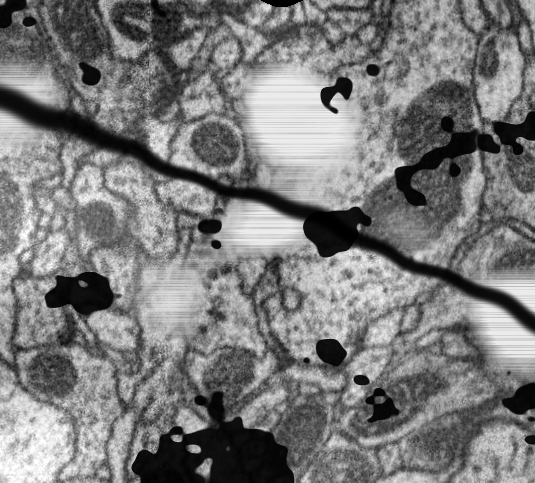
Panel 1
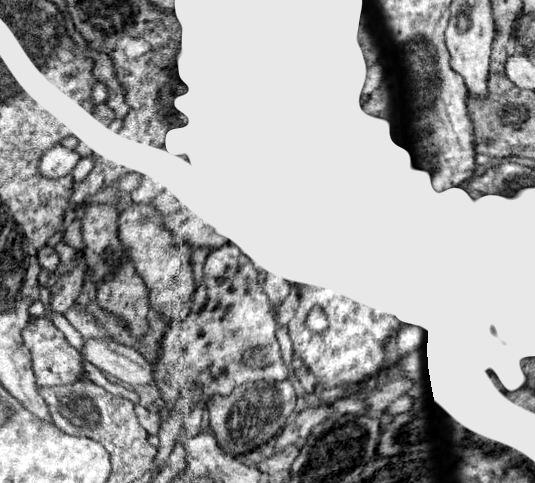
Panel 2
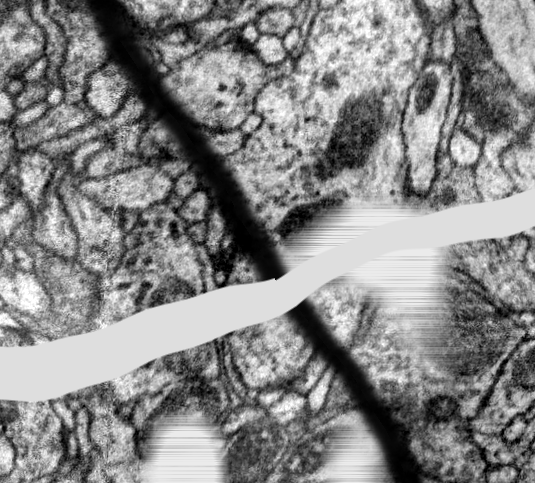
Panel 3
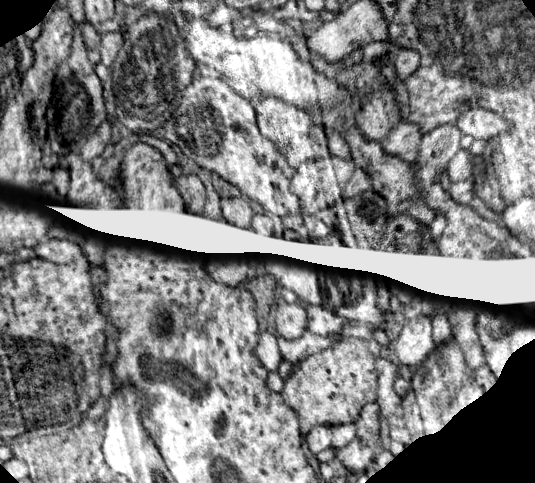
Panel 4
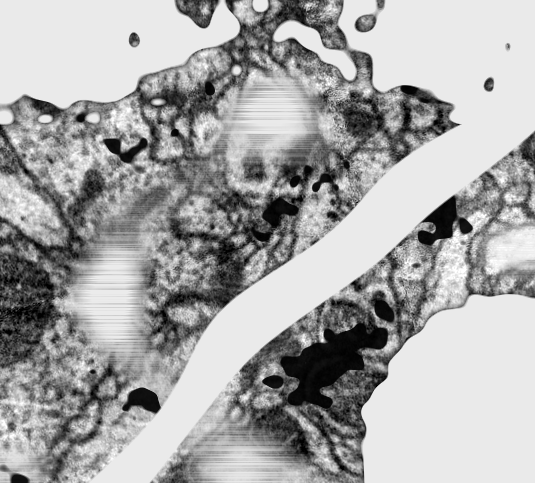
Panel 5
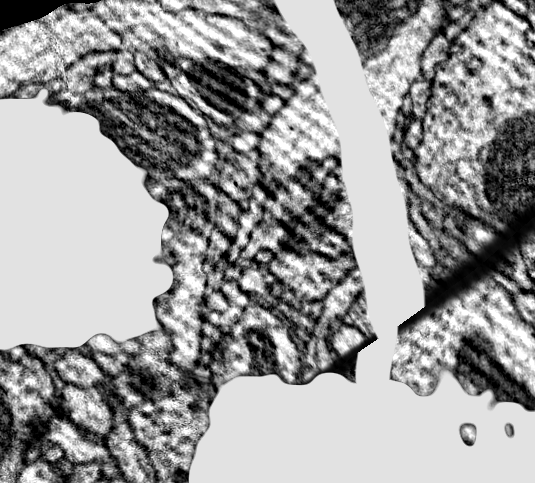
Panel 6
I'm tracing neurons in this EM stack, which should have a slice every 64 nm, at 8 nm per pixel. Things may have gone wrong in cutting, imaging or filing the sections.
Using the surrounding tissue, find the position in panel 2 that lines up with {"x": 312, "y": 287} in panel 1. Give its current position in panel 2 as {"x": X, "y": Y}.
{"x": 337, "y": 302}

